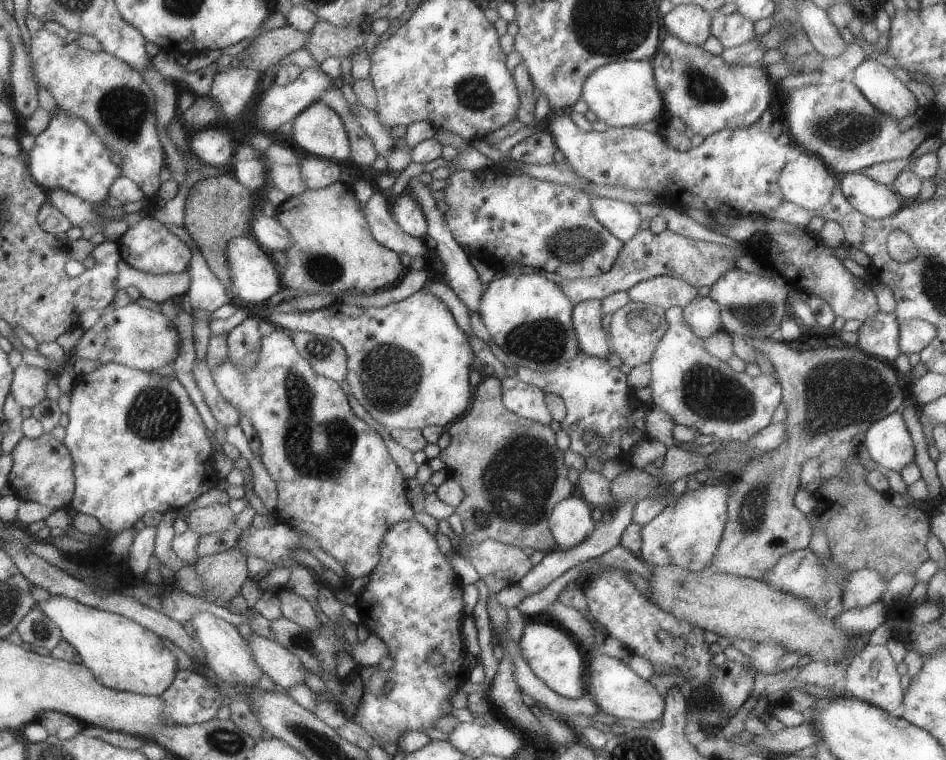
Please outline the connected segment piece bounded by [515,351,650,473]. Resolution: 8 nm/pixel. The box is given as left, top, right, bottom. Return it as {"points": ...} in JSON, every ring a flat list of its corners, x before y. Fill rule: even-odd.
{"points":[[579,351,571,360,546,373,525,367,518,367,515,371,515,376,521,382,542,390,544,394,551,393,561,397,566,415,560,422,560,429,569,437,569,450,583,456,584,466,588,471,600,473,604,457,617,460,629,458,631,446,635,442,650,438,643,425,648,406,634,396,634,391,627,384,626,375,617,367,610,366,606,358,592,357],[589,429,604,438,601,451,592,453,582,441,582,432]]}

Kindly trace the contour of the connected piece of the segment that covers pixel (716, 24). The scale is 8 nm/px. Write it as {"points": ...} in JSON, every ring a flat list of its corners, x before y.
{"points":[[711,11,710,34,719,40,722,48,739,46,754,38,753,21,734,12,722,15]]}

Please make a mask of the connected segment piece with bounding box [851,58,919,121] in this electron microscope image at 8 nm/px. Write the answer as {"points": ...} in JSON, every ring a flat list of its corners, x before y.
{"points":[[867,58,856,66,851,81,873,108,893,120,903,120,919,107,913,93,875,60]]}

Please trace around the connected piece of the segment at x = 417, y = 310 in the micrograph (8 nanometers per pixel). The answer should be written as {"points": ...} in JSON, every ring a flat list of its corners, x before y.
{"points":[[426,287,383,307,357,308,336,300,329,306,314,311,261,312,258,318,289,333,307,331,336,340,346,352,348,371,345,380,350,386,350,393,387,430,421,430,433,425,446,427,468,409,471,401,468,376,477,367,477,357,471,351,468,336,457,327,447,306]]}

